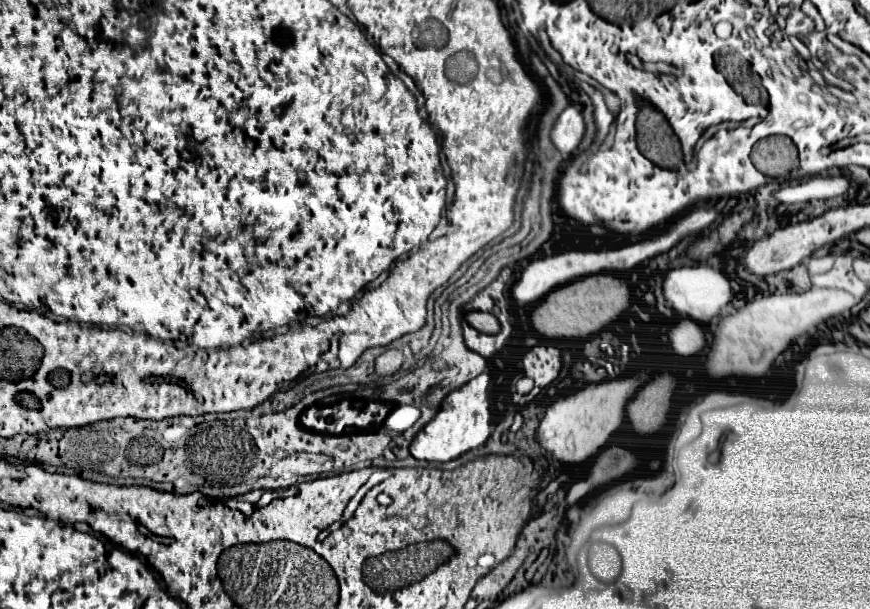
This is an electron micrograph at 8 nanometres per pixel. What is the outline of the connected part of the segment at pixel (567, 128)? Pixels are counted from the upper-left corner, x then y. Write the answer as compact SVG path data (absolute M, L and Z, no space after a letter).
M571 106L557 118L551 138L557 146L557 150L571 154L579 148L583 136L585 136L585 120L583 120L581 112L575 106Z

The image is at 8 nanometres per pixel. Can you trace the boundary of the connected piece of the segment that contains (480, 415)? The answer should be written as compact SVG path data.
M481 374L475 380L467 382L467 386L461 386L459 390L453 390L441 404L441 410L437 416L415 436L411 444L411 454L417 460L429 460L429 462L447 462L453 460L469 450L479 448L487 442L491 434L491 378L489 374Z

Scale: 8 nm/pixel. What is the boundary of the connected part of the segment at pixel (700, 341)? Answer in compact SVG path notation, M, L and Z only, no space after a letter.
M683 318L671 328L669 342L671 342L671 348L677 356L689 358L705 348L705 334L697 322Z

